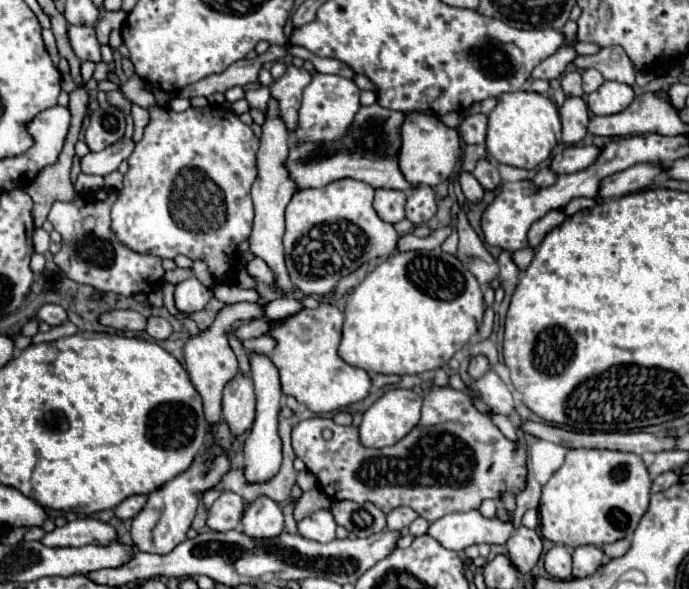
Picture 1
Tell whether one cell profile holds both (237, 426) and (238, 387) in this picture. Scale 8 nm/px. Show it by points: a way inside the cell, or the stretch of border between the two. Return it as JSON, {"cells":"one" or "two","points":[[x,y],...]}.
{"cells":"one","points":[[242,405]]}

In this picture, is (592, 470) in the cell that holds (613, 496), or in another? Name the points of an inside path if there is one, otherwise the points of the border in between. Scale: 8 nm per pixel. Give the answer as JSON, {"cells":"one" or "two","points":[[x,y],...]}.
{"cells":"one","points":[[609,500]]}

